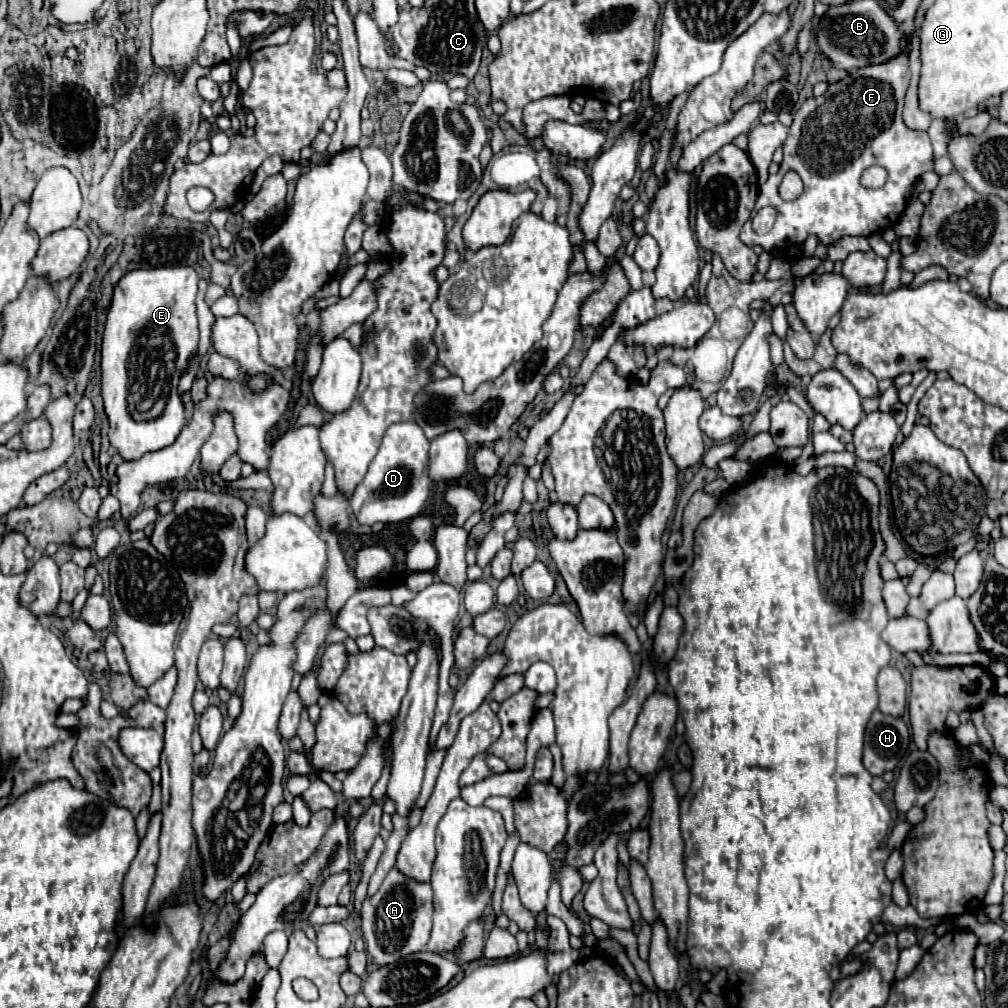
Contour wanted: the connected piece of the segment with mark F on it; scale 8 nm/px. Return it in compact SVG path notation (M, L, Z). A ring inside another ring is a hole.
M902 36L902 54L898 58L890 58L890 62L874 64L874 66L864 66L854 72L850 72L844 80L838 80L836 84L830 84L828 90L818 96L818 98L808 98L800 110L794 114L794 122L788 130L788 138L784 142L784 160L780 164L780 170L760 186L760 194L756 200L754 212L758 212L764 206L772 206L778 216L774 222L774 228L768 234L758 236L752 230L752 222L748 220L742 226L740 240L746 246L762 246L766 252L780 252L784 260L794 262L802 256L802 246L810 234L818 238L820 244L830 246L836 240L844 236L872 236L878 234L886 228L892 228L900 214L906 208L908 198L912 196L912 186L914 182L928 170L932 170L932 144L926 132L920 130L910 130L906 128L902 120L902 110L904 110L904 94L910 84L910 68L908 68L908 52L910 52L910 36ZM868 166L882 166L888 172L888 180L882 188L870 190L860 184L860 174ZM794 170L802 176L804 182L804 192L800 198L786 202L778 194L778 186L782 176Z

